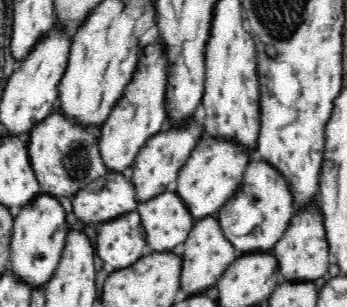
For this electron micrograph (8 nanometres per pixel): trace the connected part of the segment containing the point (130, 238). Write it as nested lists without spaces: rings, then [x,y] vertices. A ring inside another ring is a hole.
[[[138,211],[121,216],[98,227],[95,256],[102,259],[105,268],[123,271],[150,254]]]

